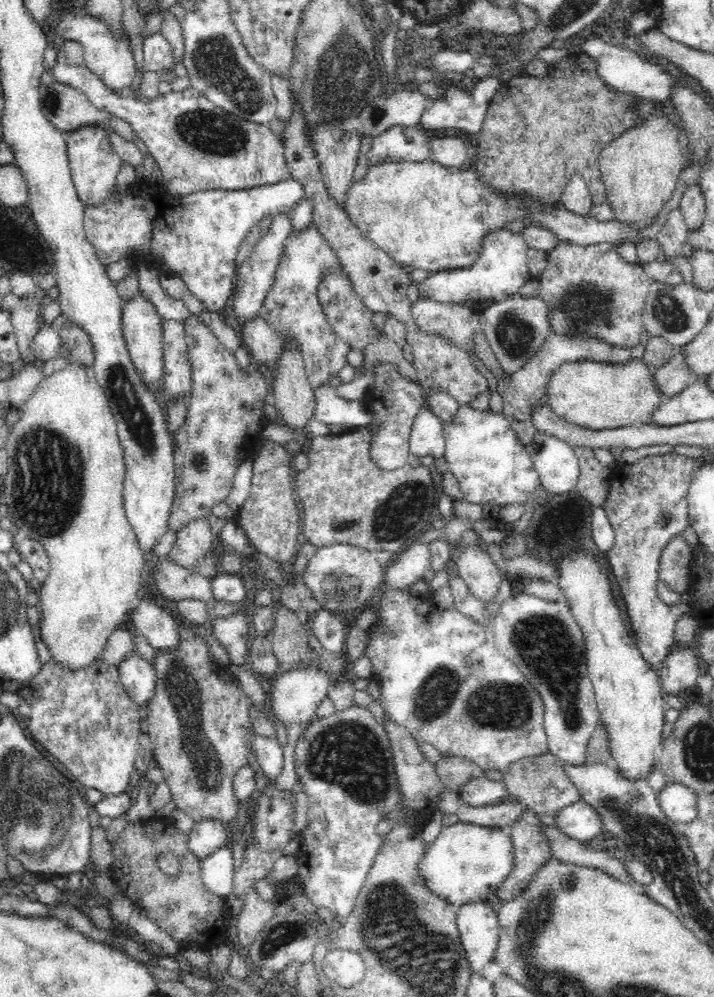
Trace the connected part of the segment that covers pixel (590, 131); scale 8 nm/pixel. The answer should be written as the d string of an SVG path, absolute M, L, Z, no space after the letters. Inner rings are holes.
M585 53L579 54L562 57L556 64L550 65L545 76L535 78L524 74L513 77L502 84L492 98L482 128L473 136L478 150L470 165L500 193L526 194L545 205L560 206L564 187L571 175L578 172L584 177L590 202L602 204L607 200L607 192L598 165L600 151L628 128L635 127L651 115L659 114L662 104L609 88L598 74L598 61Z

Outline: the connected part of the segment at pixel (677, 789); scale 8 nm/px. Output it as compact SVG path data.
M667 783L657 793L660 808L674 822L690 824L698 814L695 792L680 783Z

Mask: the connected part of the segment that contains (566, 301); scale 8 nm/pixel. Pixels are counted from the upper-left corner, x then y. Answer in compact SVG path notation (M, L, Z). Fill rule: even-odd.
M560 241L547 256L546 268L538 276L540 290L535 296L549 307L549 332L573 338L598 339L620 348L633 349L640 344L643 329L643 306L652 277L638 262L624 260L612 243L591 245L570 244Z

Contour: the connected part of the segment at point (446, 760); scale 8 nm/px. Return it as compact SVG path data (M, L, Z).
M441 757L435 763L436 774L450 791L457 792L473 778L484 777L485 770L470 760L460 757Z

